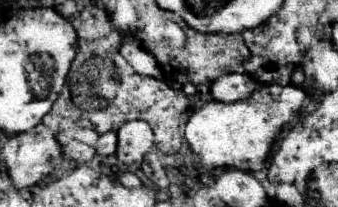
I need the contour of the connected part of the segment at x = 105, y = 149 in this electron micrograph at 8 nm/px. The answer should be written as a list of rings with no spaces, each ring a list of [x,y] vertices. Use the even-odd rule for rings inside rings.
[[[108,131],[108,133],[102,133],[94,145],[96,153],[100,155],[112,155],[116,151],[116,133],[114,131]]]

